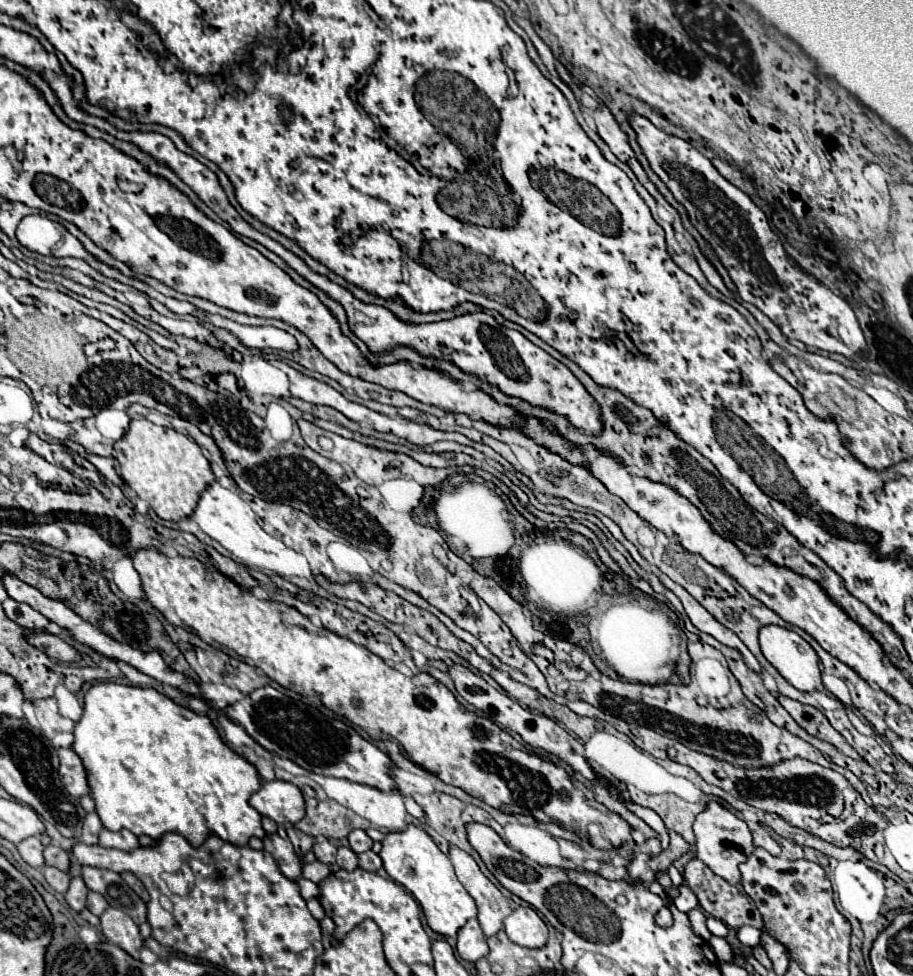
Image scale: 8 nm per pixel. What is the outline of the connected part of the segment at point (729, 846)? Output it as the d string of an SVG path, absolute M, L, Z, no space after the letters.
M711 800L711 802L705 804L705 810L697 814L695 824L693 824L693 832L697 836L695 856L699 860L703 860L717 876L727 880L729 884L739 884L741 882L739 864L747 862L747 858L755 850L749 826L741 818L737 818L729 808L725 808L723 804Z

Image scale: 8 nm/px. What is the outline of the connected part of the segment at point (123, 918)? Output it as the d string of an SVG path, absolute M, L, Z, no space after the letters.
M107 908L101 916L101 932L111 944L123 948L133 958L139 958L143 938L139 934L139 926L131 920L131 916L117 908Z

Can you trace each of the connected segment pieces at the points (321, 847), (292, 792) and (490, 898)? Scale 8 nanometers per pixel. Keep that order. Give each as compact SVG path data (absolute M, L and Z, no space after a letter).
M323 840L323 842L317 842L313 846L313 852L317 856L319 862L323 864L335 864L335 854L337 854L337 848L329 842L329 840Z
M285 780L263 782L263 786L249 798L249 804L261 816L269 816L277 824L283 822L297 824L303 820L305 814L305 802L301 790Z
M451 846L449 858L455 866L459 882L467 888L479 908L479 924L485 936L493 936L503 928L503 920L511 914L511 900L479 870L477 862L457 846Z

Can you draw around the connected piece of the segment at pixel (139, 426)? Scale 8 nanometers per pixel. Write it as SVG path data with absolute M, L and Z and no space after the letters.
M147 418L131 420L123 438L113 446L113 458L117 458L121 478L139 498L147 500L151 510L163 520L183 520L191 516L201 492L215 480L209 460L193 438L173 428L155 426Z

